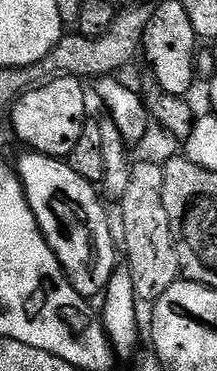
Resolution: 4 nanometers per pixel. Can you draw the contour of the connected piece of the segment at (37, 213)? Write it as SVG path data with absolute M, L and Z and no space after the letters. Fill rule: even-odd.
M28 150L23 154L27 155L20 157L19 167L17 163L17 174L23 183L25 197L33 209L33 217L37 217L37 225L41 229L49 249L53 249L68 281L73 285L73 289L77 289L77 293L83 299L91 301L94 300L94 295L102 296L107 290L110 278L113 277L117 266L117 259L115 259L117 239L116 236L115 239L111 236L111 223L107 220L107 211L103 208L104 200L101 198L96 184L94 187L81 172L74 171L69 165L70 162L55 159L51 155L43 155L40 151Z

